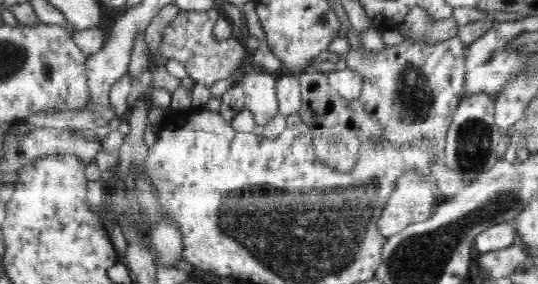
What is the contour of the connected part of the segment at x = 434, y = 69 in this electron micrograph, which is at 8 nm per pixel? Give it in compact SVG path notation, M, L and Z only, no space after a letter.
M405 38L399 45L385 47L379 53L370 51L362 45L361 48L351 50L343 56L346 67L363 76L358 100L363 104L367 113L371 115L371 118L379 126L383 126L383 139L387 143L400 147L403 144L411 143L411 141L428 139L428 141L436 143L438 153L442 156L453 112L457 103L463 98L466 47L467 45L458 40L427 44L425 40L415 42L411 38Z

